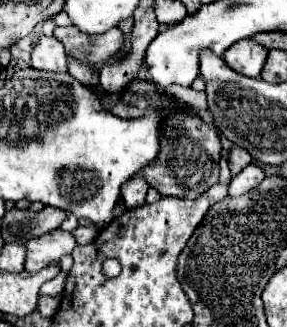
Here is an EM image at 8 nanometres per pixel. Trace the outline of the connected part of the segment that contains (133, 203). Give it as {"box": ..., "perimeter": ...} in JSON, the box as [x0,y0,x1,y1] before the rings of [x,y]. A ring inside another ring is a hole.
{"box":[122,176,148,208],"perimeter":[[[134,176],[132,180],[128,180],[122,186],[122,198],[124,198],[126,206],[128,208],[142,206],[146,202],[146,190],[148,190],[148,184],[144,182],[142,176]]]}

